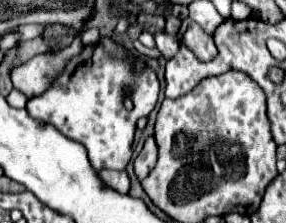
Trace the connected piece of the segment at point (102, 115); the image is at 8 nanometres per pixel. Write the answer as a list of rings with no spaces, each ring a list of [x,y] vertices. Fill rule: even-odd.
[[[95,44],[83,46],[77,56],[69,58],[49,88],[27,102],[27,112],[31,118],[51,124],[67,138],[81,142],[97,172],[105,168],[125,170],[133,154],[135,124],[153,112],[159,92],[159,78],[149,64],[135,70],[135,58],[113,58],[101,44]],[[125,96],[133,98],[135,108],[131,112],[123,106]]]

